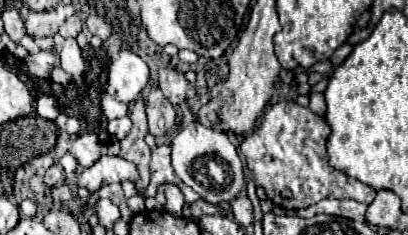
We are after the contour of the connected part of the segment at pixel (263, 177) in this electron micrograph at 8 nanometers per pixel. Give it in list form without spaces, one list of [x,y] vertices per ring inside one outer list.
[[[280,101],[276,105],[272,105],[270,109],[266,109],[264,117],[260,119],[258,127],[250,133],[244,135],[242,143],[240,143],[240,153],[246,159],[246,167],[250,171],[250,177],[256,181],[256,185],[264,187],[268,199],[272,199],[278,207],[282,209],[300,209],[300,207],[308,207],[314,205],[326,197],[332,199],[354,199],[360,203],[372,203],[376,197],[376,191],[364,183],[360,183],[358,179],[348,177],[342,171],[336,171],[328,165],[328,155],[326,155],[326,141],[330,135],[330,127],[328,123],[314,115],[308,107],[300,107],[294,101]]]

